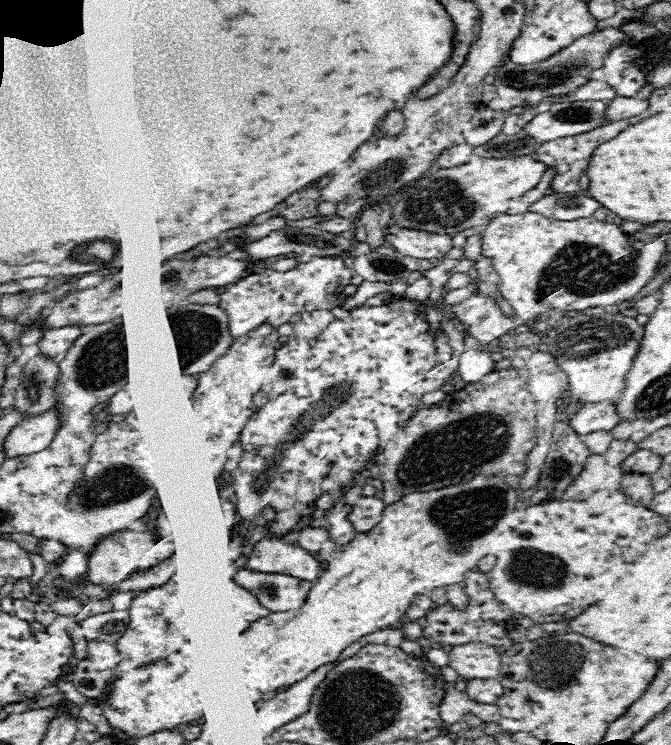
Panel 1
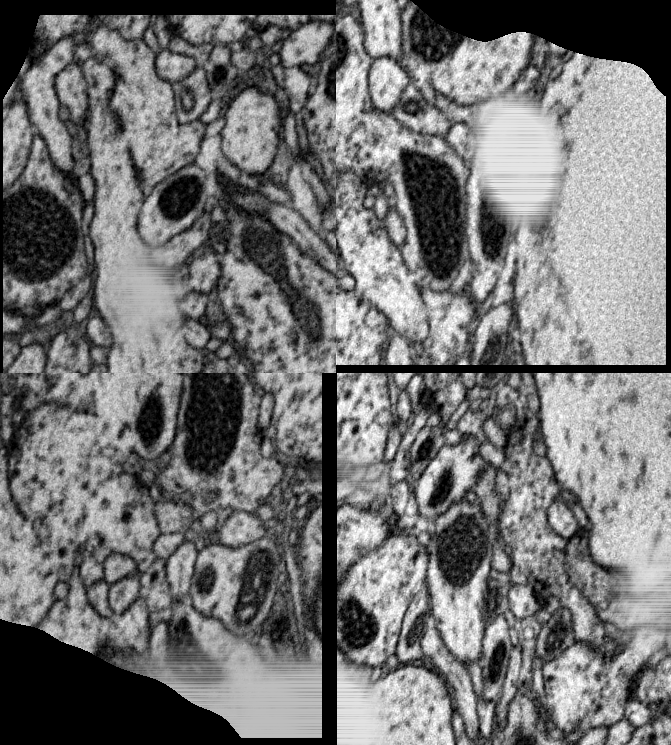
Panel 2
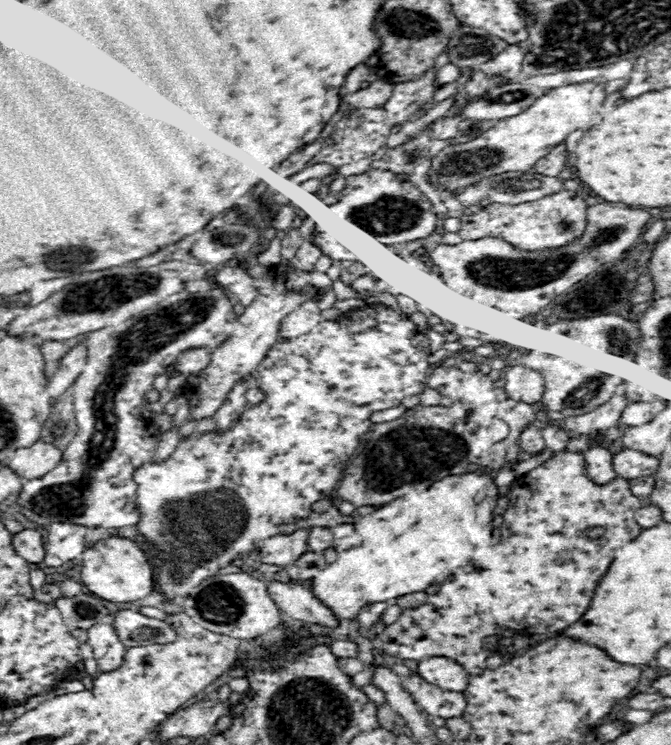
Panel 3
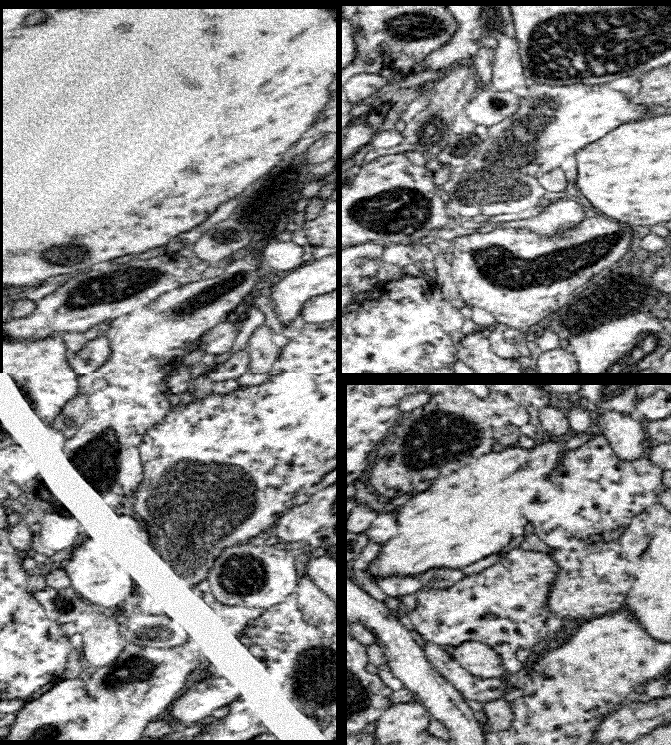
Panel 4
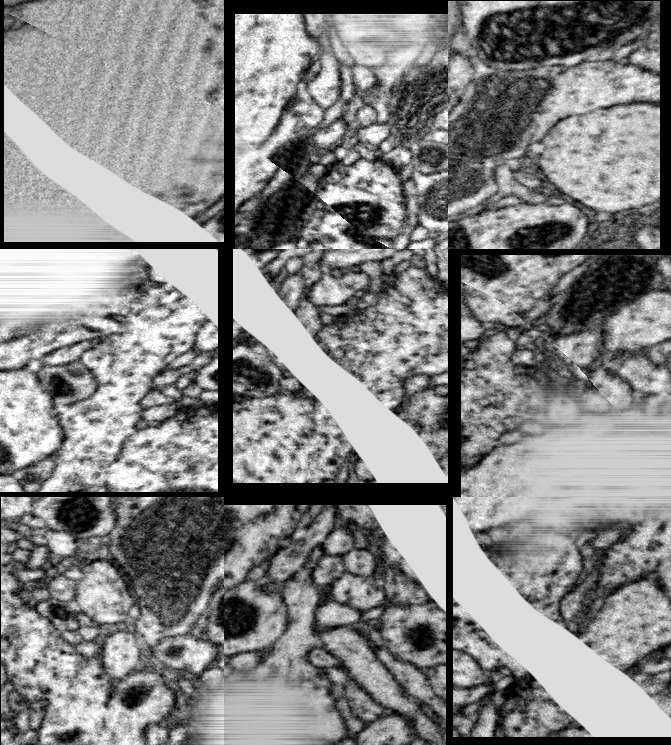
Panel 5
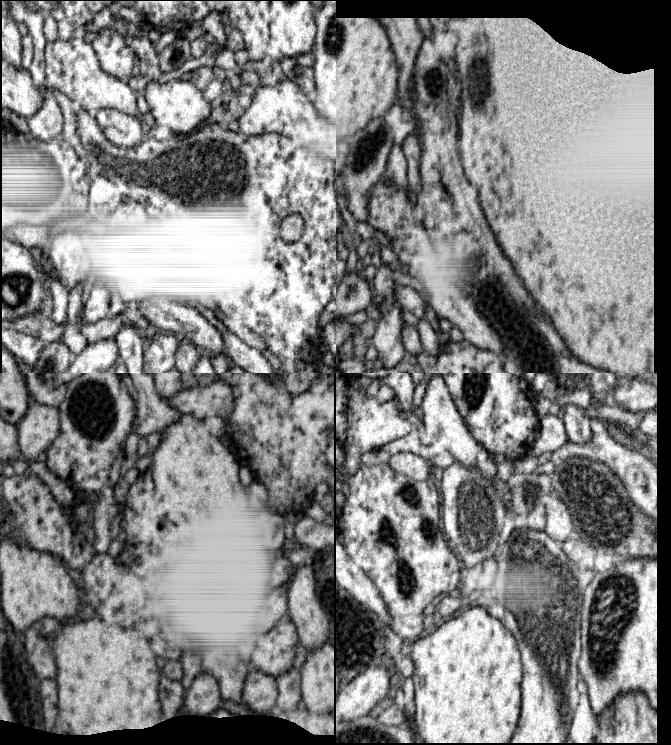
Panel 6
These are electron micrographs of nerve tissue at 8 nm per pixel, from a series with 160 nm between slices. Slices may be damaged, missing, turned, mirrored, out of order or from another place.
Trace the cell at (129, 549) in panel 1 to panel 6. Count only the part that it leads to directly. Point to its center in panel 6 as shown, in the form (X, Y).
(177, 104)

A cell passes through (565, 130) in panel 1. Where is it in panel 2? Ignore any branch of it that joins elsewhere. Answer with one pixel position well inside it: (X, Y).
(494, 662)

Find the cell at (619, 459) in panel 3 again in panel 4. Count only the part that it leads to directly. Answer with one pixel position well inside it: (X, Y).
(670, 457)

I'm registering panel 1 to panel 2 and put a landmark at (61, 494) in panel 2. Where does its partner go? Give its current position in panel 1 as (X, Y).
(591, 548)

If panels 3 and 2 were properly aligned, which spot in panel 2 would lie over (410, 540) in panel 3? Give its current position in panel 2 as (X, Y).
(145, 374)

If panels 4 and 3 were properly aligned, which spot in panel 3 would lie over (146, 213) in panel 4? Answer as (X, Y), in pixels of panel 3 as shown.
(131, 221)

